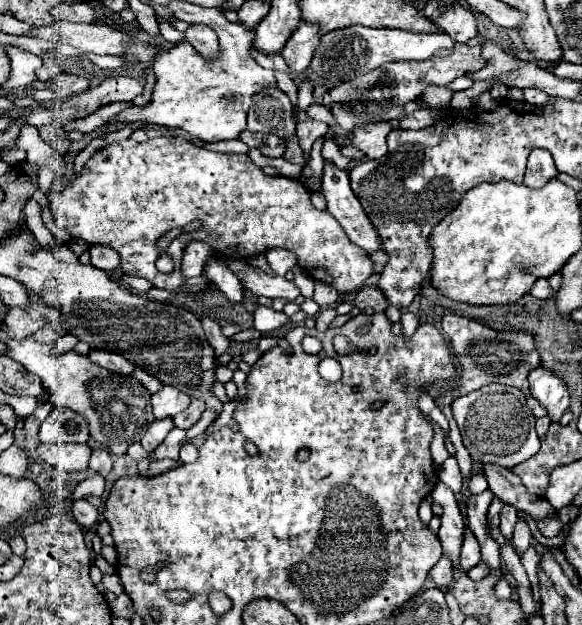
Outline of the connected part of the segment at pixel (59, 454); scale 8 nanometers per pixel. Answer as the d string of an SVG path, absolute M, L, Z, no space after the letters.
M74 443L38 445L38 455L48 465L52 465L60 471L82 471L82 469L88 469L92 447L88 447L88 443L84 443L82 447L76 447Z

